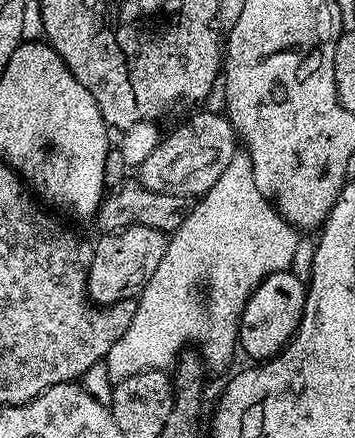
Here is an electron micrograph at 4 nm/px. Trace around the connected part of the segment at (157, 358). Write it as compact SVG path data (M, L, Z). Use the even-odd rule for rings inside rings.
M245 150L234 152L232 162L228 162L224 174L220 174L220 182L216 182L212 190L200 197L191 207L188 218L184 218L181 226L167 239L164 258L160 266L156 266L156 274L137 297L136 315L131 325L116 341L116 346L108 350L104 362L88 366L80 378L82 388L88 390L92 398L109 406L117 381L153 368L169 369L189 345L186 344L189 340L195 340L198 344L214 344L214 364L218 368L224 367L233 358L234 348L236 352L238 323L248 298L258 289L260 282L267 280L273 272L285 272L293 265L290 263L298 252L298 236L299 229L286 221L277 208L264 198L264 194L260 194L250 153ZM202 276L214 276L214 296L207 300L198 293Z

